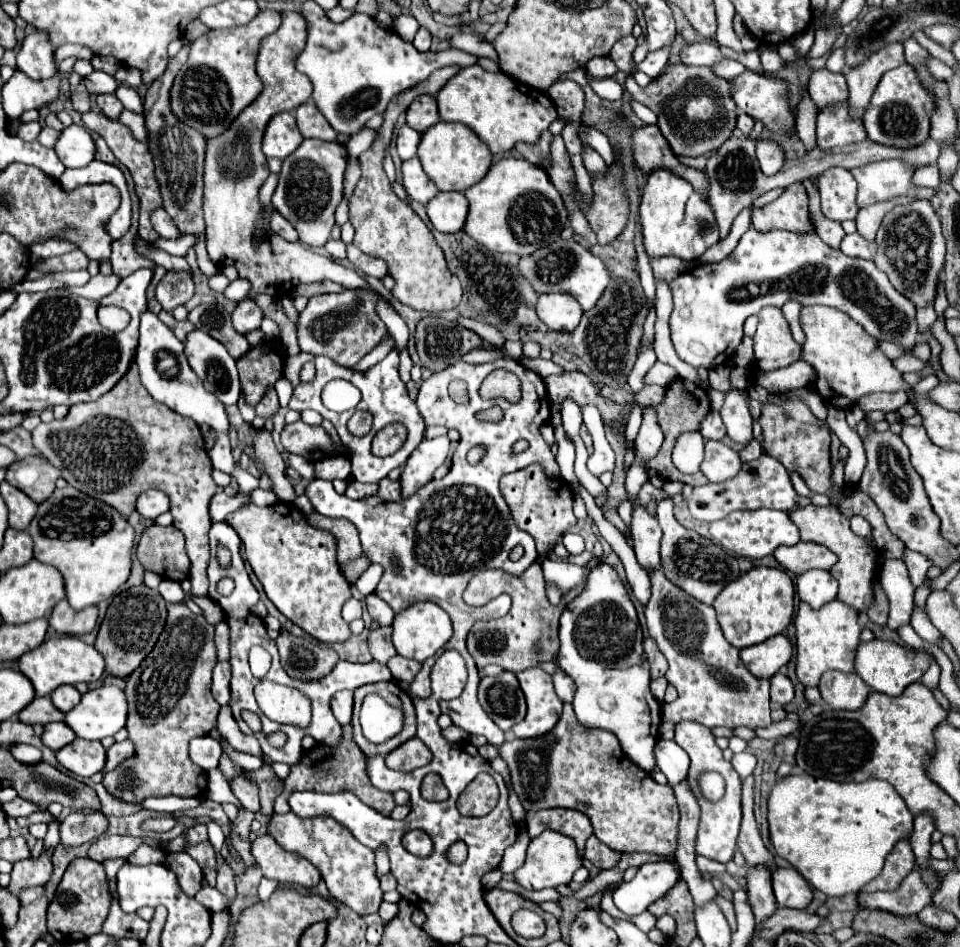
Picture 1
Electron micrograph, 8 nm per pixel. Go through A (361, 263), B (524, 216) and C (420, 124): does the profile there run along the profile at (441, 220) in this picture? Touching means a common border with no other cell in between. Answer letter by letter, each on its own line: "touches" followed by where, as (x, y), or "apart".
A: apart
B: touches (468, 209)
C: apart

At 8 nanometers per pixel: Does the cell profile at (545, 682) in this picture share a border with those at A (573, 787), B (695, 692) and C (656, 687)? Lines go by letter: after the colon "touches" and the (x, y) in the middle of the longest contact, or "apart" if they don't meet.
A: touches (543, 734)
B: apart
C: apart

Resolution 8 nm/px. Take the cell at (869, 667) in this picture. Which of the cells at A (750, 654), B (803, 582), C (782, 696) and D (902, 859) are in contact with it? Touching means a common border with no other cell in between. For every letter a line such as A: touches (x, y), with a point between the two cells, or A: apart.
A: apart
B: apart
C: apart
D: apart

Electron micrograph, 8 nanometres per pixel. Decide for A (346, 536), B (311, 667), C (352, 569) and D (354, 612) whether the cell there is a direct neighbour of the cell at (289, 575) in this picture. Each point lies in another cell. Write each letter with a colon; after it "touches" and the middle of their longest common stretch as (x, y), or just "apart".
A: touches (328, 532)
B: touches (320, 643)
C: touches (344, 575)
D: touches (341, 612)

